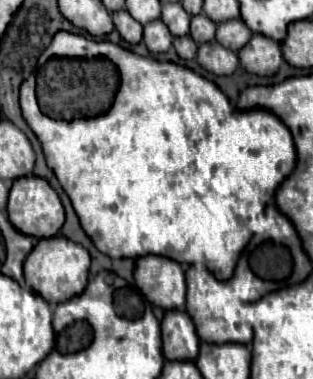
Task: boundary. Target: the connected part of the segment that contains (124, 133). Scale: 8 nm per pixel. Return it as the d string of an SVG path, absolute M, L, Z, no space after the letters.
M56 32L50 46L42 52L40 64L44 64L52 56L70 56L70 58L106 56L118 66L118 72L120 72L120 90L116 92L116 98L114 98L112 106L108 108L108 112L104 112L100 116L94 116L94 118L78 118L78 120L70 120L70 122L52 120L46 114L40 112L38 102L36 102L36 92L34 92L34 88L36 88L34 74L30 74L20 86L22 114L24 114L26 122L28 122L28 126L32 128L32 132L36 134L38 142L42 144L46 162L52 168L52 172L56 174L56 178L58 178L60 186L64 188L64 192L68 194L86 236L94 242L94 246L102 254L106 254L110 258L138 258L138 256L146 256L146 254L158 254L158 256L172 258L172 260L176 260L180 264L206 266L218 280L228 280L232 276L232 272L234 272L234 266L236 266L236 260L238 260L240 252L244 250L244 246L248 244L248 240L252 236L244 214L260 214L264 210L264 206L274 198L276 188L282 184L284 178L288 178L292 174L292 170L296 166L296 148L294 148L290 130L282 124L282 120L278 116L274 116L268 110L236 110L228 102L226 94L216 84L212 84L210 80L206 80L200 74L192 72L190 68L176 66L172 62L158 62L154 58L138 56L138 54L134 54L134 52L130 52L130 50L118 46L118 44L112 44L108 40L88 40L88 38L80 36L80 34Z

